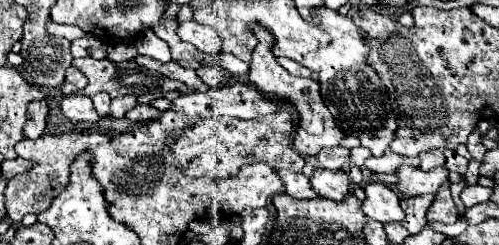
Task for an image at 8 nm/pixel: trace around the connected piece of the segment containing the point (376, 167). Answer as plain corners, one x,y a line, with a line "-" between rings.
387,149
381,157
369,157
369,159
365,161
365,167
367,167
371,173
393,174
403,163
409,163
409,165
417,167
420,161
418,157
403,157
403,155
393,153
391,149

